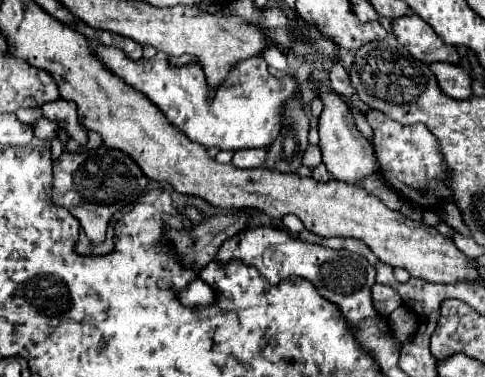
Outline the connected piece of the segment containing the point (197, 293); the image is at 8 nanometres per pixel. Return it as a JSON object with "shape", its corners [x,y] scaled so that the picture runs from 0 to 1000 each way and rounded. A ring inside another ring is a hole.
{"shape":[[[406,735],[365,788],[381,814],[431,814],[443,798],[443,767],[435,767],[414,735]]]}

